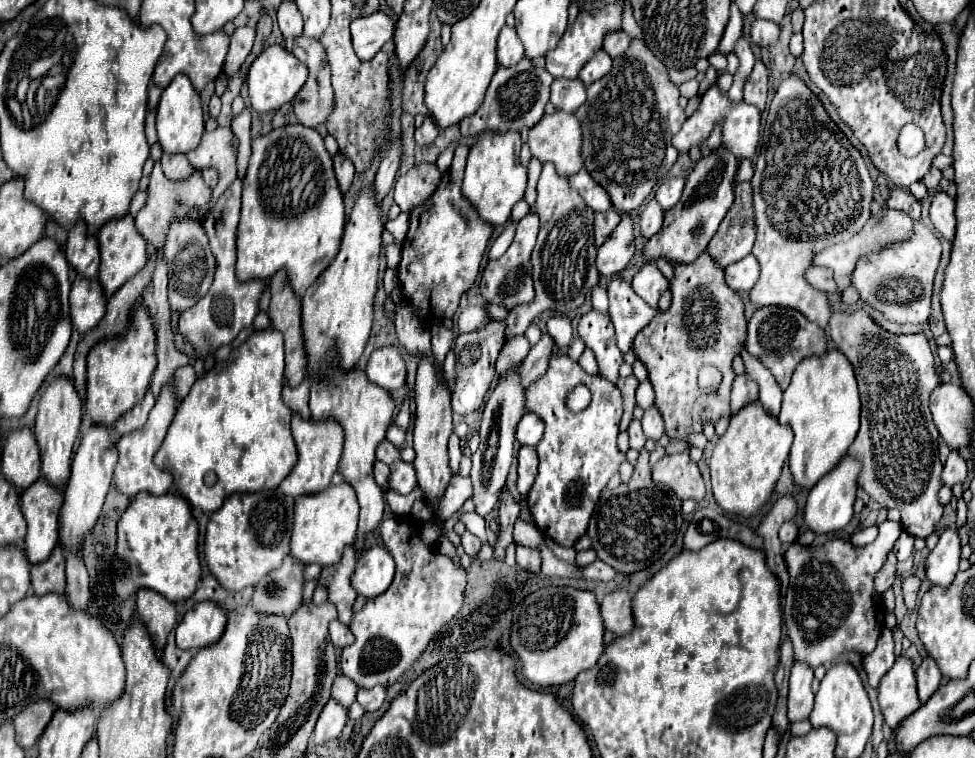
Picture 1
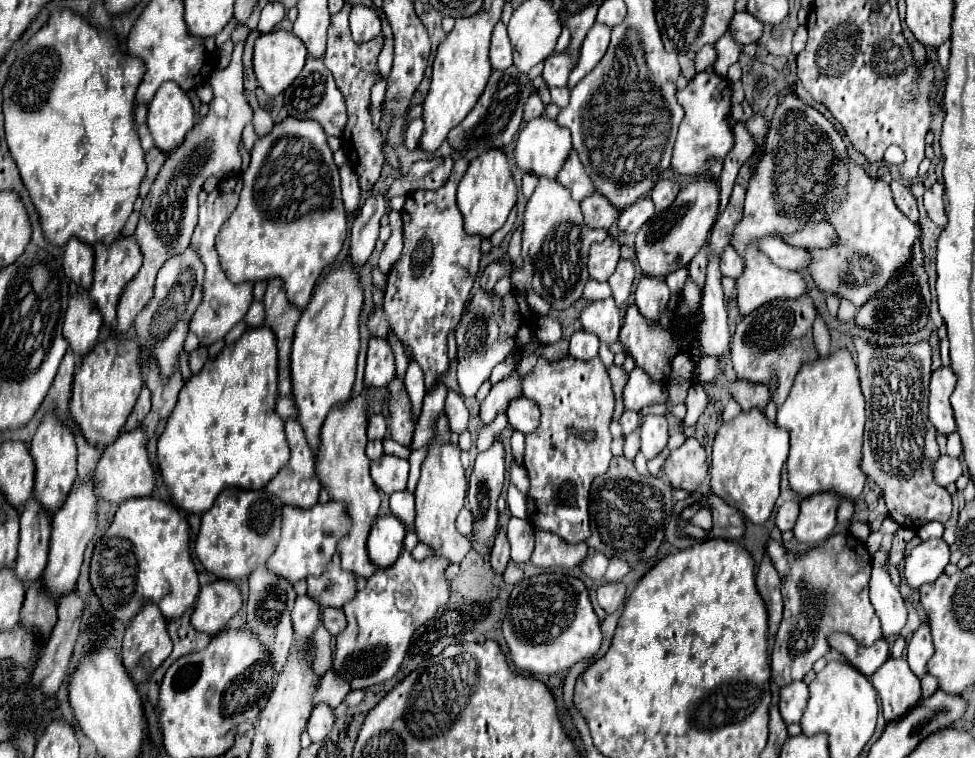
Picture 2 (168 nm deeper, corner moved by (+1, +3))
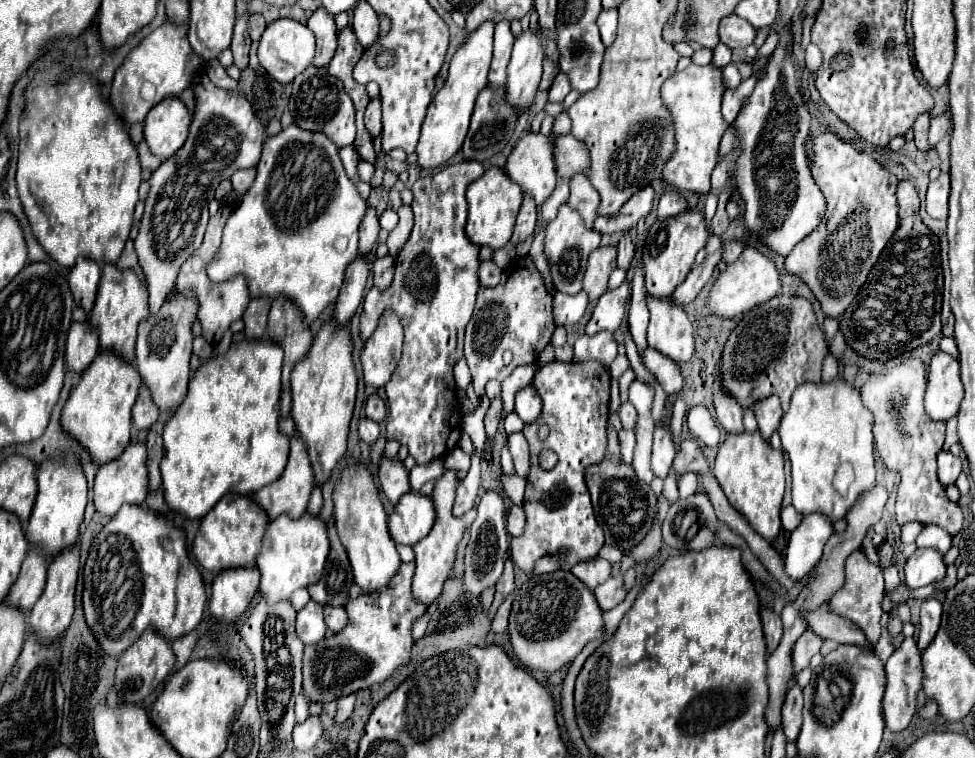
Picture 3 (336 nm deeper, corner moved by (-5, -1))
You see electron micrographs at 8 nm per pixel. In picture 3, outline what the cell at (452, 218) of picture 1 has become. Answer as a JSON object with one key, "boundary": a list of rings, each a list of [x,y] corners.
{"boundary":[[[462,161],[450,167],[444,167],[436,175],[420,177],[412,185],[414,201],[414,229],[406,245],[396,257],[396,275],[388,291],[370,289],[364,299],[364,311],[360,317],[360,333],[364,337],[364,331],[372,331],[372,323],[380,323],[378,315],[384,315],[384,311],[392,309],[404,327],[404,351],[400,365],[396,367],[392,379],[386,385],[388,395],[388,407],[390,415],[386,421],[386,437],[396,439],[402,445],[408,445],[410,455],[416,459],[416,463],[430,463],[432,459],[438,459],[446,453],[450,453],[458,439],[460,439],[460,427],[462,419],[456,409],[448,409],[456,401],[456,385],[452,377],[454,363],[462,357],[462,343],[464,343],[464,329],[472,317],[474,303],[476,303],[476,291],[480,287],[478,281],[478,267],[480,267],[480,247],[468,241],[466,237],[466,217],[468,217],[468,203],[466,203],[466,189],[470,183],[474,183],[484,173],[484,167],[478,161]]]}

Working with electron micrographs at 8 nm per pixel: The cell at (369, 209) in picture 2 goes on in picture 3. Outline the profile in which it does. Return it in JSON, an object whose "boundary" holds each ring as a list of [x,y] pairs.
{"boundary":[[[358,255],[352,265],[348,265],[346,275],[344,275],[344,283],[336,301],[336,309],[334,309],[334,319],[338,325],[348,323],[352,319],[352,315],[356,313],[362,297],[364,297],[364,289],[366,289],[366,279],[370,273],[370,265],[368,265],[368,257]]]}

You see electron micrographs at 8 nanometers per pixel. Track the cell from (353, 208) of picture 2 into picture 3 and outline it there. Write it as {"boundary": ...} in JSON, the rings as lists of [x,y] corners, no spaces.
{"boundary":[[[374,207],[366,209],[366,215],[360,223],[360,243],[358,243],[358,255],[368,255],[376,241],[378,241],[378,233],[380,233],[380,223],[378,223],[378,215]]]}

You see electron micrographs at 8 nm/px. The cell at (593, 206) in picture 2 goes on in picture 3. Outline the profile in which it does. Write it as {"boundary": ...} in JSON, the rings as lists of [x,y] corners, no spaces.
{"boundary":[[[576,175],[572,179],[572,191],[570,191],[568,205],[580,213],[580,217],[584,219],[588,229],[594,227],[594,219],[598,217],[600,197],[598,197],[596,189],[592,187],[592,183],[584,175]]]}

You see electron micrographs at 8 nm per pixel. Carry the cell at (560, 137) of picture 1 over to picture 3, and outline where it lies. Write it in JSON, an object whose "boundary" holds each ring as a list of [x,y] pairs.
{"boundary":[[[526,133],[514,151],[508,155],[506,173],[530,193],[536,205],[542,205],[556,187],[556,161],[554,161],[554,135]]]}

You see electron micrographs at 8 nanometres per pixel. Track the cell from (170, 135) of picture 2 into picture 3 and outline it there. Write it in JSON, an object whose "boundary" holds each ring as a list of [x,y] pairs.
{"boundary":[[[166,97],[154,105],[144,121],[144,139],[162,161],[172,157],[188,137],[192,115],[180,97]]]}

